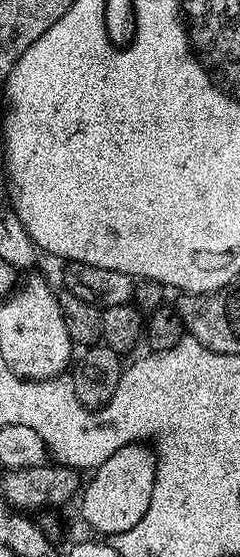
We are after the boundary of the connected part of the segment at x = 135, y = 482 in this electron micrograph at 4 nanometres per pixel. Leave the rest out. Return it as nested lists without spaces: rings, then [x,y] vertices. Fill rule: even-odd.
[[[130,445],[119,449],[119,453],[111,453],[107,461],[97,464],[92,472],[93,480],[90,483],[88,480],[80,492],[79,504],[86,525],[98,531],[101,537],[127,533],[127,529],[139,525],[139,521],[143,521],[143,513],[147,513],[147,505],[151,505],[156,472],[157,456],[152,446]]]

